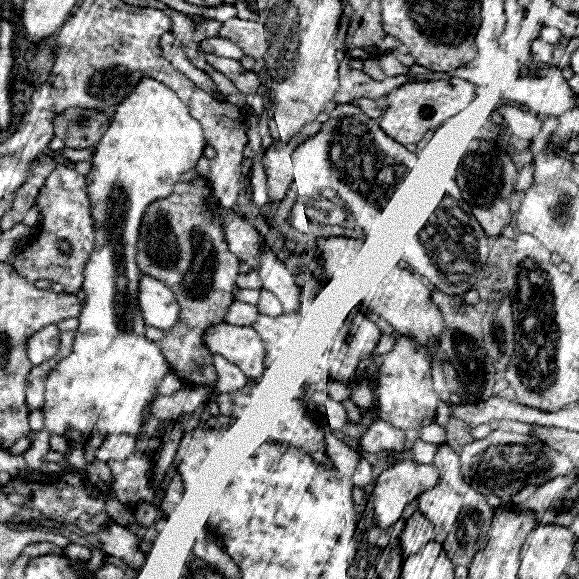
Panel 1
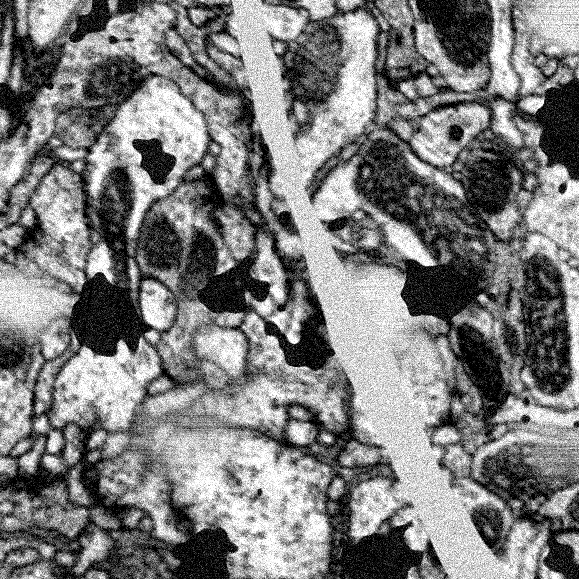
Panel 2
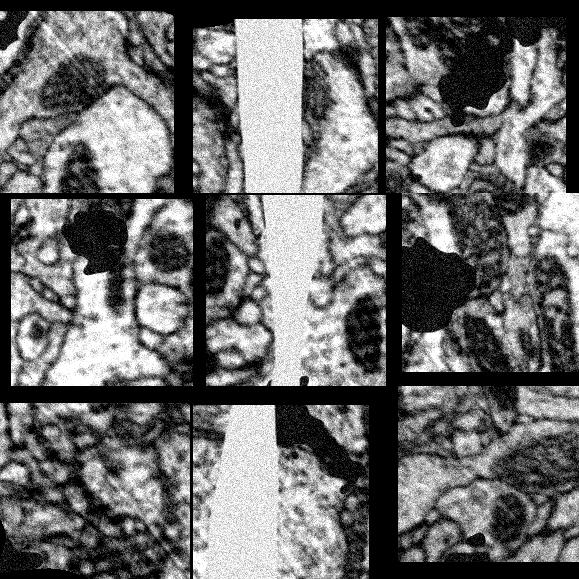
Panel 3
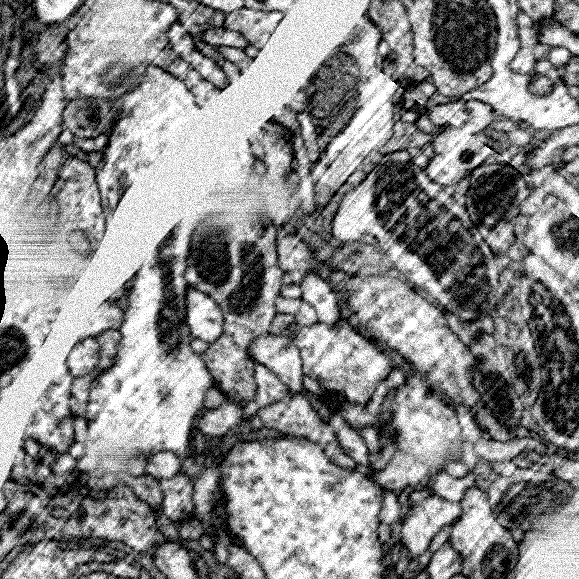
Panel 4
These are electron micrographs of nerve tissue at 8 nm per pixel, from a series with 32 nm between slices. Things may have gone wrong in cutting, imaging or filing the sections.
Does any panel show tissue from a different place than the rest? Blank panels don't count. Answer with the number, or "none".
none

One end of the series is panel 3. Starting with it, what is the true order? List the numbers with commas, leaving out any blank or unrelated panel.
3, 2, 1, 4

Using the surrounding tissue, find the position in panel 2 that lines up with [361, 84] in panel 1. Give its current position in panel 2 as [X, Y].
[398, 105]

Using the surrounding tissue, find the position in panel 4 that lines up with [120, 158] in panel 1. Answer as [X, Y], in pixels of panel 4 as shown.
[127, 147]

